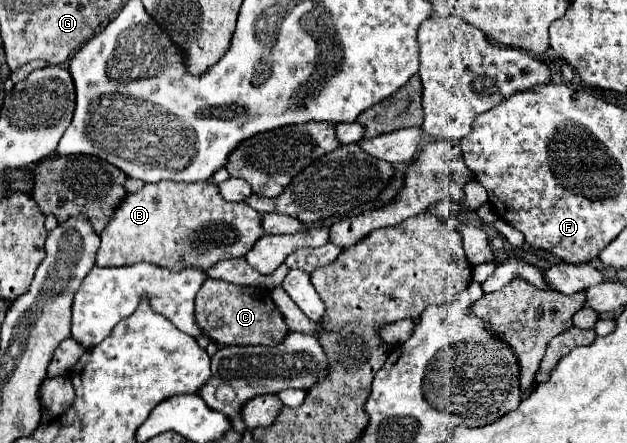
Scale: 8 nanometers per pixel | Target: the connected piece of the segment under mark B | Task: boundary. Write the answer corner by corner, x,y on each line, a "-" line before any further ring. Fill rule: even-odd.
207,180
207,182
195,182
195,184
175,184
175,182
157,182
157,184
145,184
139,192
135,194
127,194
123,198
123,202
117,206
117,210
113,212
113,216
109,218
107,226
103,228
101,232
101,246
99,246
99,252
97,252
97,264
99,266
131,266
131,264
137,264
137,262
149,262
149,264
157,264
161,268
167,268
167,270
183,270
183,268
199,268
199,270
209,270
213,264
221,262
221,260
229,260
229,258
241,258
245,256
251,246
265,234
261,222
259,222
261,214
257,210
253,210
251,206
243,204
243,202
227,202
223,200
223,196
219,194
219,188
213,180

